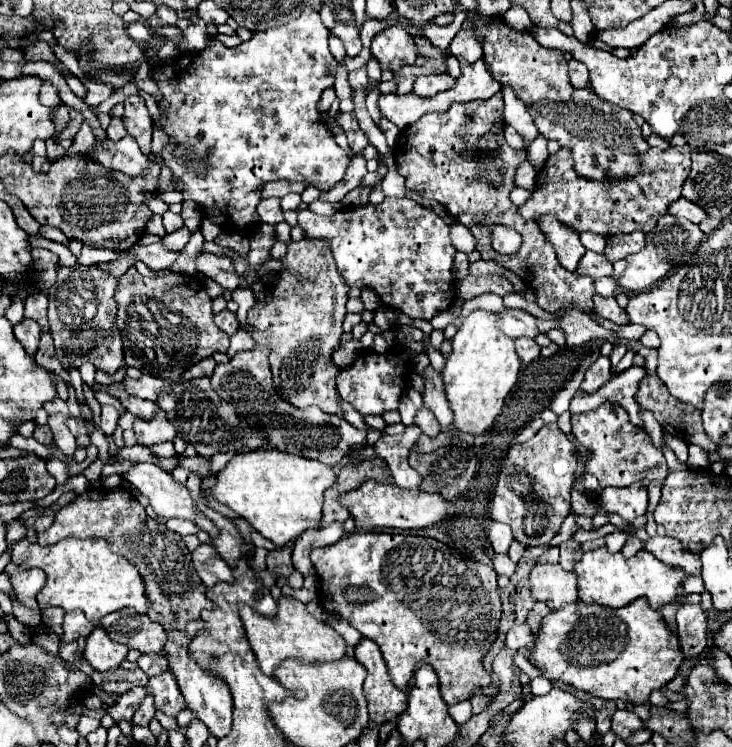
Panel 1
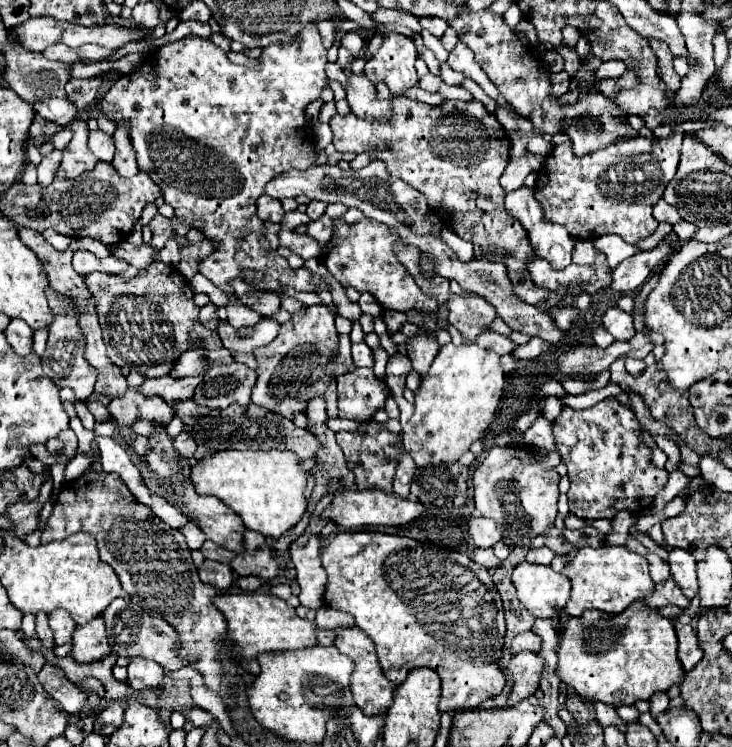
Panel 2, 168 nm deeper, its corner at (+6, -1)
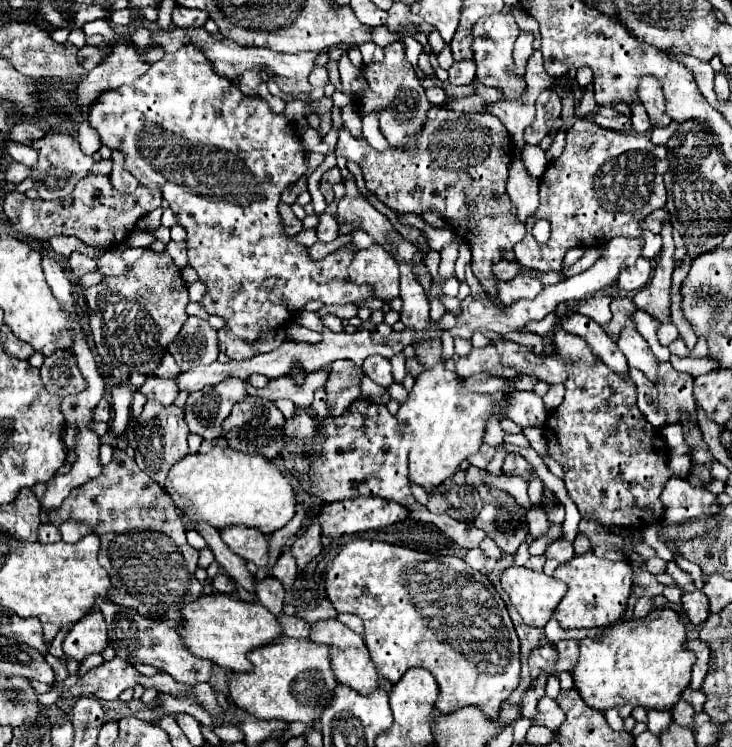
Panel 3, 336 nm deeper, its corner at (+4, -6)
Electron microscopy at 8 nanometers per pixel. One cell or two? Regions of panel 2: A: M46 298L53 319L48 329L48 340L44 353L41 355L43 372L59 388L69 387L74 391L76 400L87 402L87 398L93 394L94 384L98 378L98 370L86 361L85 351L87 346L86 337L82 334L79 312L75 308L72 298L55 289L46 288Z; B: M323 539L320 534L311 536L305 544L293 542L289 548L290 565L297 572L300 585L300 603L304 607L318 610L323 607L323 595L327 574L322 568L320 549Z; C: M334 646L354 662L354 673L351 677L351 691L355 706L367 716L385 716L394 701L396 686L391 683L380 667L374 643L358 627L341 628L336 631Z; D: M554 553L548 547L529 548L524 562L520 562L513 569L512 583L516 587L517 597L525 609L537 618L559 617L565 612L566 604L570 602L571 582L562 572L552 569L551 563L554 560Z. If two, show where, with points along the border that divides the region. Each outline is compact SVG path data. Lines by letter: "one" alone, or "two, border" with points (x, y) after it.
A: one
B: one
C: one
D: two, border (524, 560), (537, 563), (550, 566)

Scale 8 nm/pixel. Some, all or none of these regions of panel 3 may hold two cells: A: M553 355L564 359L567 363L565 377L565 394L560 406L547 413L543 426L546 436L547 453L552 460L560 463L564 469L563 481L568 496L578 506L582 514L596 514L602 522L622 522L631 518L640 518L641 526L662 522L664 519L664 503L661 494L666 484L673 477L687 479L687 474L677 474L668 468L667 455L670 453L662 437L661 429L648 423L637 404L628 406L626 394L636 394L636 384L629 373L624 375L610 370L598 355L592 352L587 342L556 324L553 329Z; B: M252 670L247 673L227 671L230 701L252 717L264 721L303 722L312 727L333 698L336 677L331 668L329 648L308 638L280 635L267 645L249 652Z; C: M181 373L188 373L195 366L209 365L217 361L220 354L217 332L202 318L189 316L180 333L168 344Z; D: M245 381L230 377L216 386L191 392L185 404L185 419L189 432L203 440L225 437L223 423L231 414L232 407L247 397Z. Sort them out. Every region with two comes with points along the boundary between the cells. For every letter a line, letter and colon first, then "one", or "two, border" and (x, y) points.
A: one
B: one
C: one
D: one

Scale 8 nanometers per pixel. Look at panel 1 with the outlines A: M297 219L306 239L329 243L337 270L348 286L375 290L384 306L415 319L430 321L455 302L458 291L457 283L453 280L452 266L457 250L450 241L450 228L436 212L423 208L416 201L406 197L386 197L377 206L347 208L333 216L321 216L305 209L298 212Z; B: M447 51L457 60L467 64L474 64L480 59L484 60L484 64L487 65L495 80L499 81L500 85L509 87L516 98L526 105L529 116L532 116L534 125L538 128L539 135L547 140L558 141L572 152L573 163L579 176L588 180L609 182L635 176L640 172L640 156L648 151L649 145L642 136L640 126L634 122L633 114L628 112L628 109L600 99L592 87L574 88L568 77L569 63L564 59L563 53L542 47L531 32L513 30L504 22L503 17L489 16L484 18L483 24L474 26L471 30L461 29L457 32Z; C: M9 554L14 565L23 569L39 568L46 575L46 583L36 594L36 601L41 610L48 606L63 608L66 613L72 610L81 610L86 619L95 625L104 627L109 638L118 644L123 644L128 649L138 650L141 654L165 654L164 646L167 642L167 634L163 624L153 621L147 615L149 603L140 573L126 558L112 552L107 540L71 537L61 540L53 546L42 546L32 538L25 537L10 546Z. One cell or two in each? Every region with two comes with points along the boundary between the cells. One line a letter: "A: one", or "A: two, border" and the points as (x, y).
A: one
B: two, border (472, 30), (473, 35), (481, 44), (481, 59)
C: two, border (146, 614), (139, 613), (131, 606), (126, 606), (111, 611), (99, 624)

